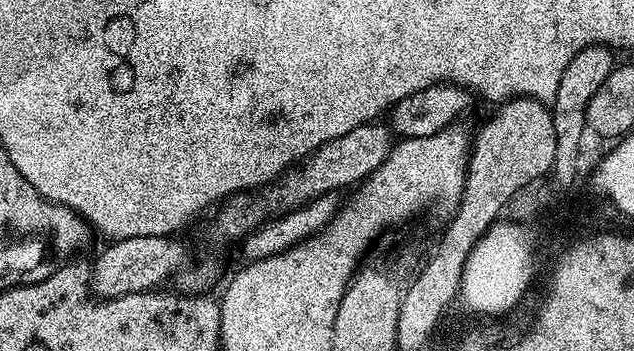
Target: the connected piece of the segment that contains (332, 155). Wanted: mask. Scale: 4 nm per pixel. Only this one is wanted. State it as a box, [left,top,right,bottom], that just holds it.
[274,122,393,211]

